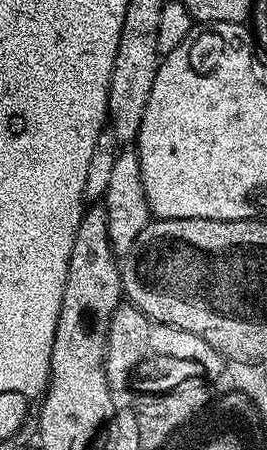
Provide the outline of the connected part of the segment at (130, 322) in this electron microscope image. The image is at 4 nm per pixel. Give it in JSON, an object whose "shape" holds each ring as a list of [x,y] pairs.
{"shape":[[[119,305],[110,321],[110,331],[106,333],[106,379],[111,390],[115,392],[121,390],[127,370],[130,370],[130,367],[134,366],[138,359],[160,353],[177,354],[180,360],[199,361],[201,367],[211,376],[220,373],[224,365],[222,355],[216,352],[216,348],[212,348],[212,344],[200,340],[200,336],[152,320],[147,314],[137,310],[135,306]]]}

